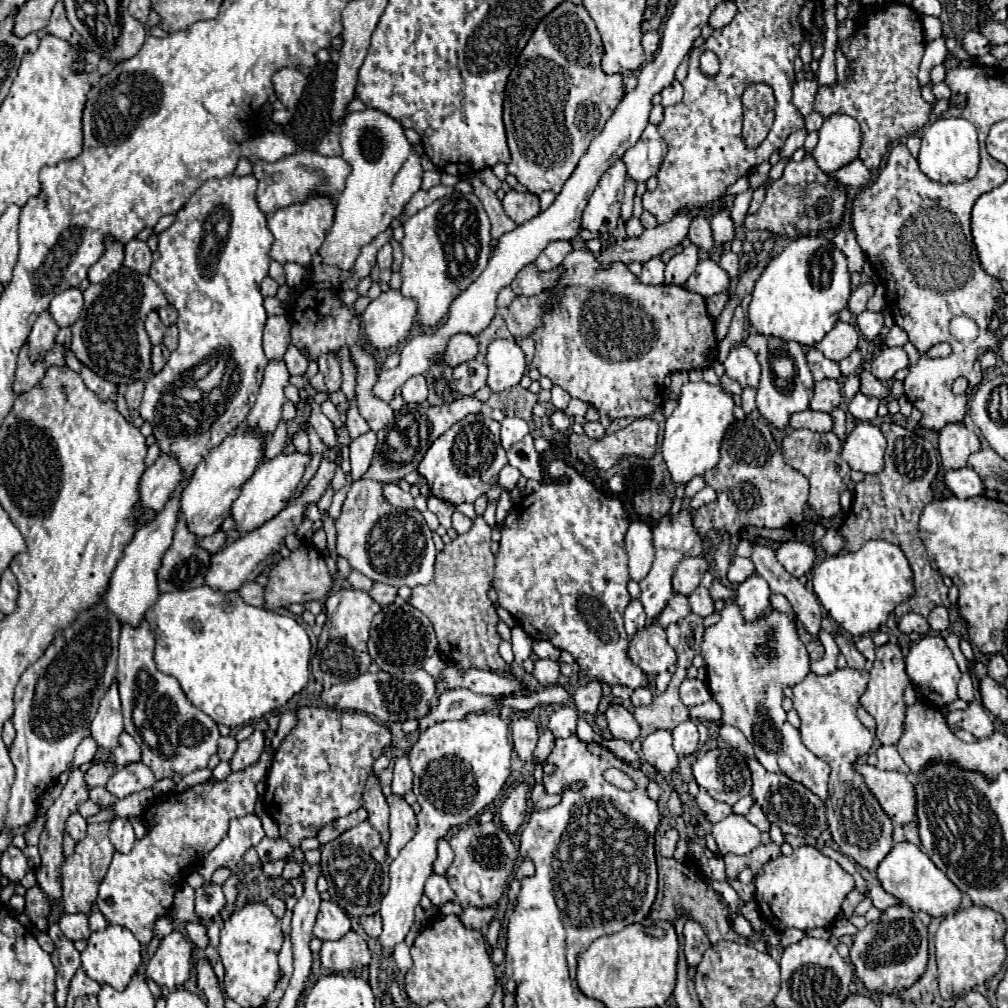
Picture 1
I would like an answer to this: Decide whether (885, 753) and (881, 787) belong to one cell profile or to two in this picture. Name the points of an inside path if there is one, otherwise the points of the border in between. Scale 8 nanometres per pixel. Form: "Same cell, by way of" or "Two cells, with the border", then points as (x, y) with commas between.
Two cells, with the border (876, 766), (878, 770), (896, 771), (903, 772), (904, 774), (910, 774)

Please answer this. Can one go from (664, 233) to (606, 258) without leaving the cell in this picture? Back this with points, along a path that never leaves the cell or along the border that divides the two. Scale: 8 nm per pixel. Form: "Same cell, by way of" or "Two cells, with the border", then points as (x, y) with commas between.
Same cell, by way of (631, 254)

